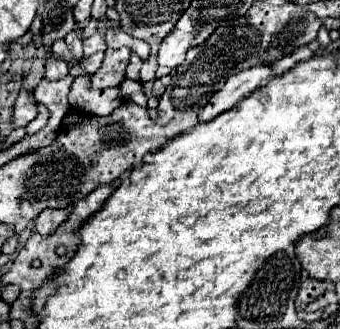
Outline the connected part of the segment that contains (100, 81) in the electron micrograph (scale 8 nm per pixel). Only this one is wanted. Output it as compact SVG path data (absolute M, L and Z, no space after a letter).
M119 48L119 50L107 50L101 68L91 76L91 88L115 88L125 80L125 68L129 64L131 50Z

